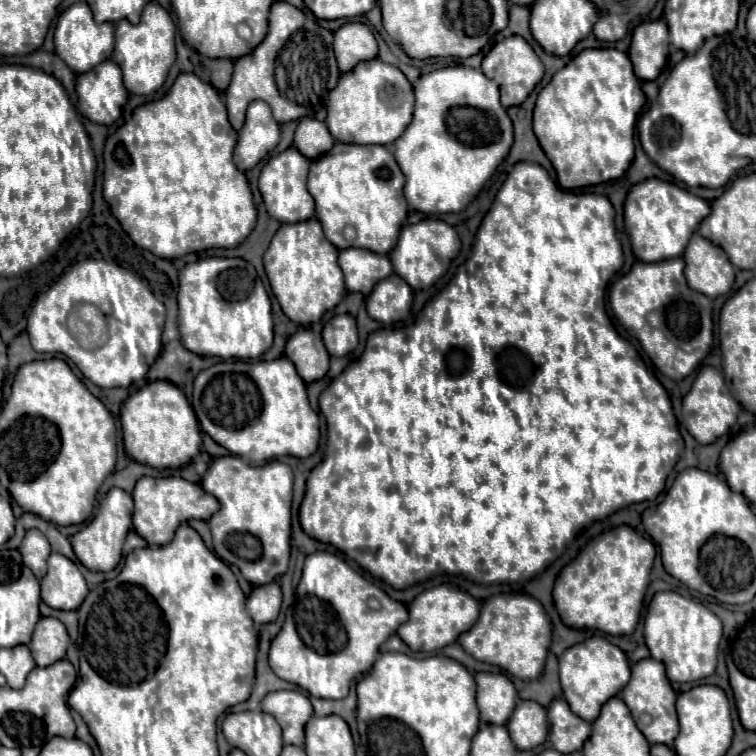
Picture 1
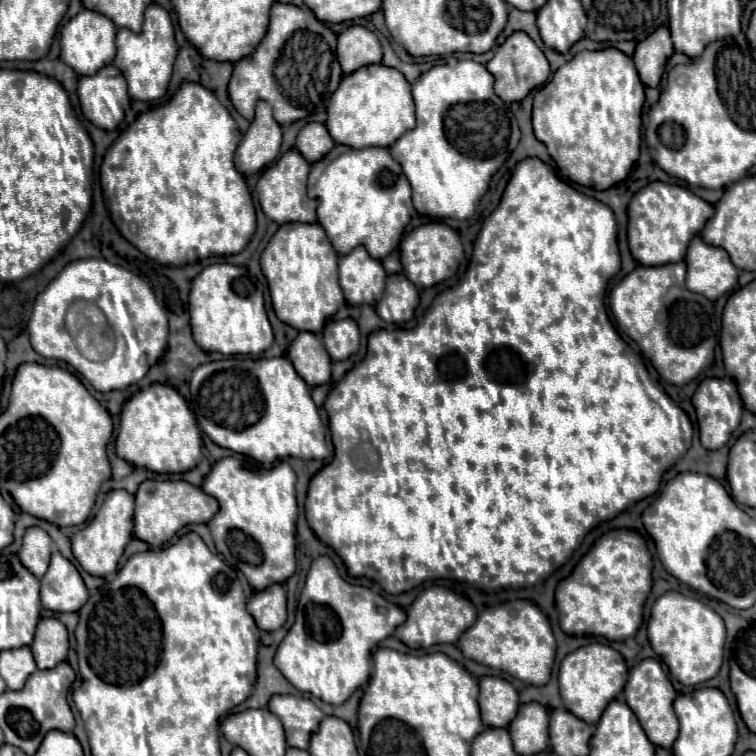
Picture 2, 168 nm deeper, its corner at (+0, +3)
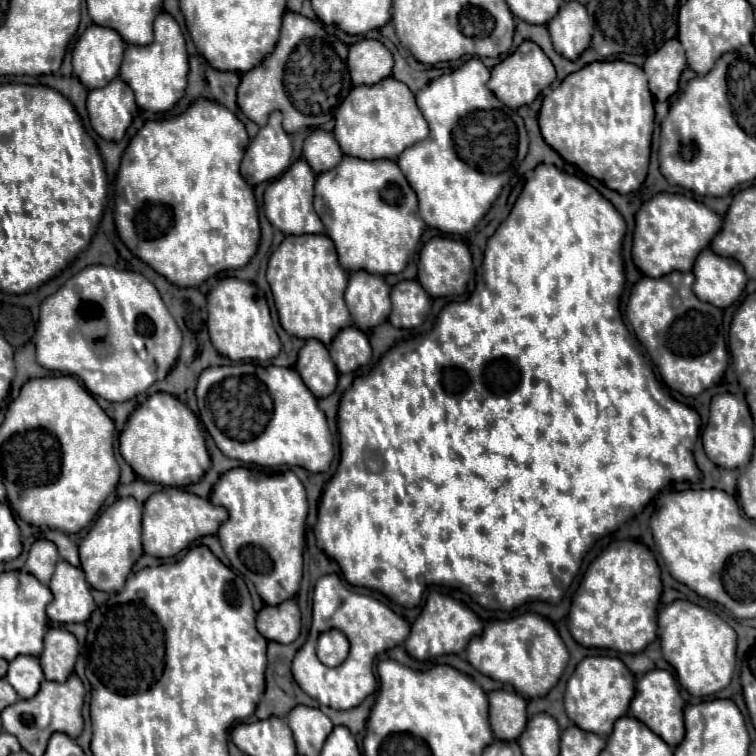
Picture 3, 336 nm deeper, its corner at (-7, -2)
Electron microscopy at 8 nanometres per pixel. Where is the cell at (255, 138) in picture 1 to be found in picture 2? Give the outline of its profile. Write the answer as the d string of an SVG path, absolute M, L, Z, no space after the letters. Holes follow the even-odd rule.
M266 101L256 105L256 117L236 149L236 169L242 175L254 175L268 167L280 155L282 129L272 117L272 107Z

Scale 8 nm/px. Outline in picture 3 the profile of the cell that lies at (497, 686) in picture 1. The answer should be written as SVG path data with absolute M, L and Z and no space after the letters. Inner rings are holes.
M489 692L489 722L497 740L517 740L527 724L527 702L515 692Z

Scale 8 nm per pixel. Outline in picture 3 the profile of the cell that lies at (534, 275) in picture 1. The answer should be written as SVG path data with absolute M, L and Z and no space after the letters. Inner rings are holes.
M539 164L533 176L527 178L511 214L487 240L475 290L465 302L443 306L429 334L391 346L373 374L357 378L343 394L337 418L340 462L335 476L323 490L315 536L317 546L337 560L349 584L377 591L407 608L421 602L427 586L463 586L477 604L489 610L513 610L531 600L557 604L577 574L583 556L603 534L615 532L627 518L639 514L663 488L666 490L671 485L669 482L699 478L693 445L700 433L700 417L691 407L672 399L662 387L651 366L637 352L619 312L619 296L625 284L621 258L623 236L623 216L591 184L555 166ZM503 390L507 396L513 394L507 406L487 402L491 394L503 394Z

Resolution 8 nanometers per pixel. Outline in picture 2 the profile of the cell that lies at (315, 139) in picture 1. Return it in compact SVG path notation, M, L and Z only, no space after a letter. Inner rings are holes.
M306 123L296 137L296 149L308 163L320 161L332 147L334 141L326 131L324 123Z

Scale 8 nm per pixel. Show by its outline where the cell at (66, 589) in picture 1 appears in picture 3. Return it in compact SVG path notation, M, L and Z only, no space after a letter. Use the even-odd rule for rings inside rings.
M59 560L49 582L53 602L47 606L47 616L55 622L87 622L95 610L95 602L81 568Z

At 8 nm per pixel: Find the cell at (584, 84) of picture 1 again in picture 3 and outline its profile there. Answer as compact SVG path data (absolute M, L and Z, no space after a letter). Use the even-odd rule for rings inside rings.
M623 60L591 62L569 74L559 88L545 94L539 110L539 128L545 142L563 160L575 164L607 188L629 194L647 176L655 126L653 104L655 100L641 66Z

